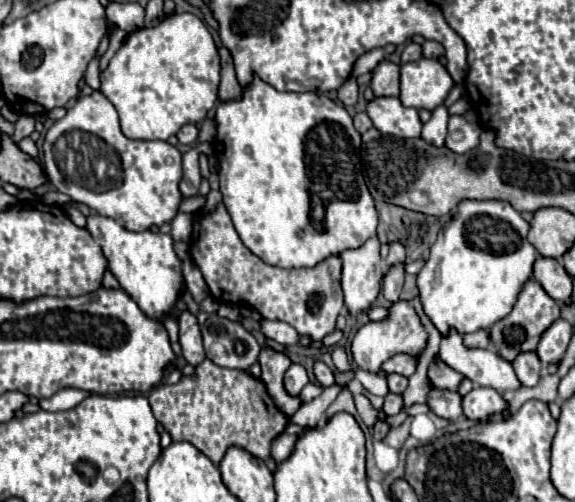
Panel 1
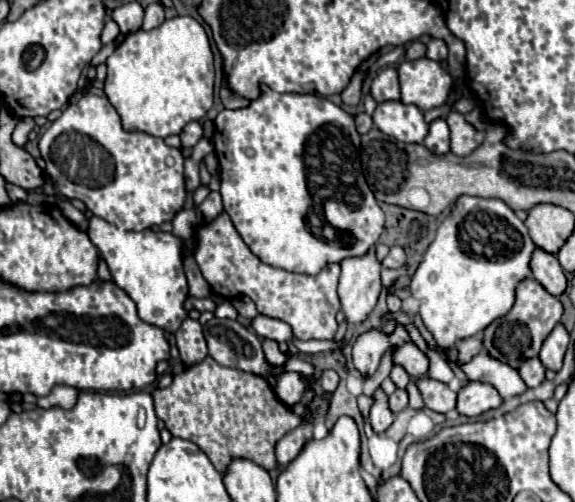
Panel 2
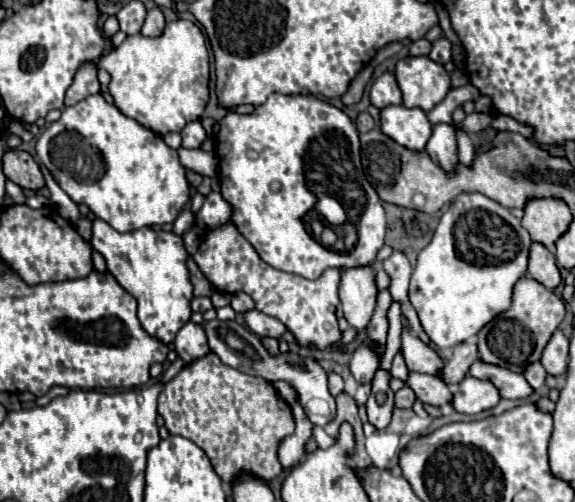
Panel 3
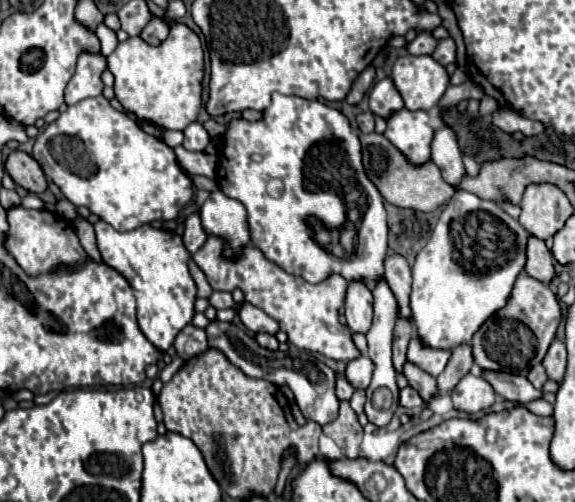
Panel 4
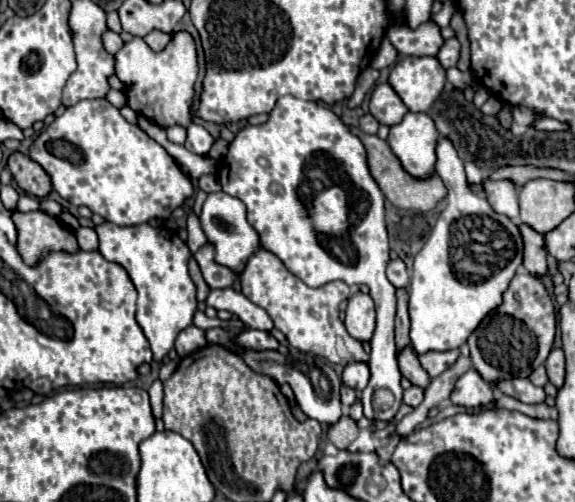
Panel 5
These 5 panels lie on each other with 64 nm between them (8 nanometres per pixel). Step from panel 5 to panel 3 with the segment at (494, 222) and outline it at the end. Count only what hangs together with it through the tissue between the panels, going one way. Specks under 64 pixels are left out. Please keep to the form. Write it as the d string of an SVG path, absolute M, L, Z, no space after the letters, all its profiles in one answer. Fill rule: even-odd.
M436 124L432 128L432 136L426 144L426 152L434 162L438 162L448 174L454 172L454 166L458 162L456 156L456 134L450 124ZM460 194L460 196L450 204L450 208L448 208L448 210L444 212L444 216L440 218L440 224L438 224L438 228L436 228L436 232L434 232L432 242L418 254L418 264L416 264L414 272L412 272L410 290L408 290L408 298L410 298L412 306L414 306L416 312L418 312L418 318L420 318L420 322L422 322L424 332L430 336L430 340L432 340L438 348L452 348L452 346L456 346L456 344L460 344L460 342L464 342L464 340L476 336L476 334L480 332L480 328L484 328L484 324L488 324L492 318L500 316L500 312L506 312L506 310L510 308L510 304L512 304L512 288L514 288L514 284L528 272L528 248L530 248L530 246L532 246L532 240L530 240L528 230L520 224L518 218L512 216L512 212L510 212L508 208L504 208L502 204L496 204L496 200L490 200L490 198L482 196L482 194Z

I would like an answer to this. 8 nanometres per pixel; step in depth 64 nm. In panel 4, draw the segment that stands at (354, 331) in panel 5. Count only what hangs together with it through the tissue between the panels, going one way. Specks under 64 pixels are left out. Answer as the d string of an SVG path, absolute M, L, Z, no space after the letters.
M364 280L348 282L346 300L344 300L344 316L352 332L366 334L372 322L372 292L368 290Z

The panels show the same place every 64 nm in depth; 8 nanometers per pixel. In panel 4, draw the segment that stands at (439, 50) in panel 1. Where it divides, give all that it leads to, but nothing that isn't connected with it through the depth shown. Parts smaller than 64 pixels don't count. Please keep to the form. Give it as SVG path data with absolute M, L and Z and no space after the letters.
M452 38L440 40L438 46L436 46L436 52L432 54L432 58L436 62L440 62L442 66L448 66L450 62L456 62L456 46L454 46L454 40Z

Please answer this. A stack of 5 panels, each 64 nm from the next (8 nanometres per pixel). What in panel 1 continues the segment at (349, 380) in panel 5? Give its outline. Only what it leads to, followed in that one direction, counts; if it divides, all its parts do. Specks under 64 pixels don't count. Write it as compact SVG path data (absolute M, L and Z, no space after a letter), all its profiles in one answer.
M398 300L390 306L388 318L380 322L368 322L356 332L352 340L352 356L358 368L368 372L378 372L380 364L396 354L410 354L418 358L424 352L426 342L428 342L428 332L424 330L416 310L408 304L408 300Z

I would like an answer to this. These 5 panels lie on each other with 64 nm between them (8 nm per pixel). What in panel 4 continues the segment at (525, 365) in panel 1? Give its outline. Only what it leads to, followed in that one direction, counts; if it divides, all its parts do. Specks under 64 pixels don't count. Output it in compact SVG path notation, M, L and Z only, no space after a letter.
M536 364L536 368L530 368L530 372L528 372L528 380L532 382L534 388L542 390L544 382L548 380L548 376L546 376L546 372L544 372L544 366L542 366L542 364Z

